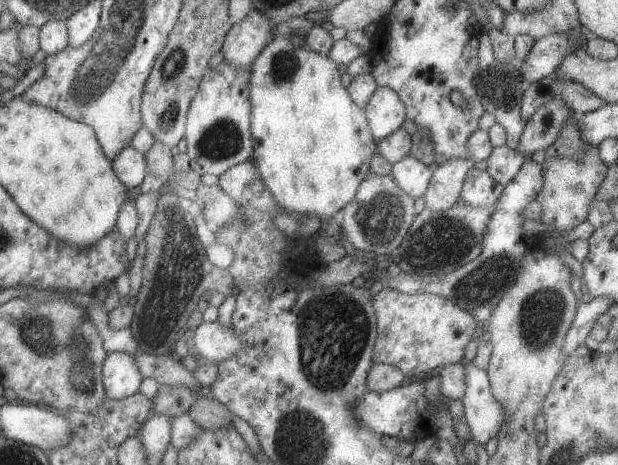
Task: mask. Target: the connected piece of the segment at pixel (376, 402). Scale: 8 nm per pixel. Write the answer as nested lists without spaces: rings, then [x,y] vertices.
[[[411,381],[384,392],[367,391],[354,404],[354,418],[379,435],[392,435],[400,440],[417,442],[433,436],[436,430],[434,417],[423,396],[424,383],[425,381]]]

